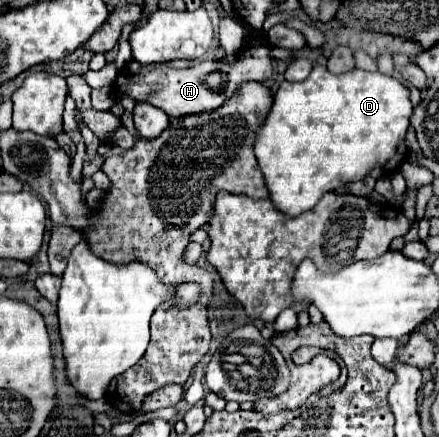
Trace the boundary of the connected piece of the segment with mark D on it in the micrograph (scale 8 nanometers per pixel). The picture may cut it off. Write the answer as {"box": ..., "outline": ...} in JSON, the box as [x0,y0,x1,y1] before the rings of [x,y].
{"box":[254,65,412,217],"outline":[[[314,65],[308,79],[300,83],[284,81],[274,95],[270,117],[266,119],[262,133],[258,133],[258,145],[254,147],[276,209],[282,209],[282,213],[294,217],[312,209],[328,191],[368,175],[390,173],[406,159],[404,139],[410,127],[410,117],[412,103],[408,87],[380,71],[364,71],[354,67],[342,75],[334,75],[324,65]]]}

